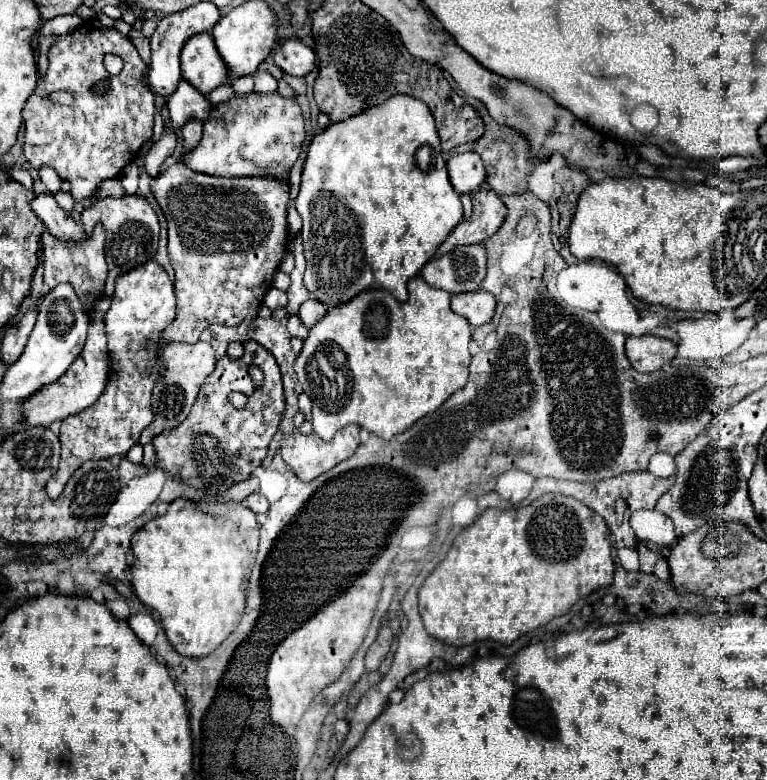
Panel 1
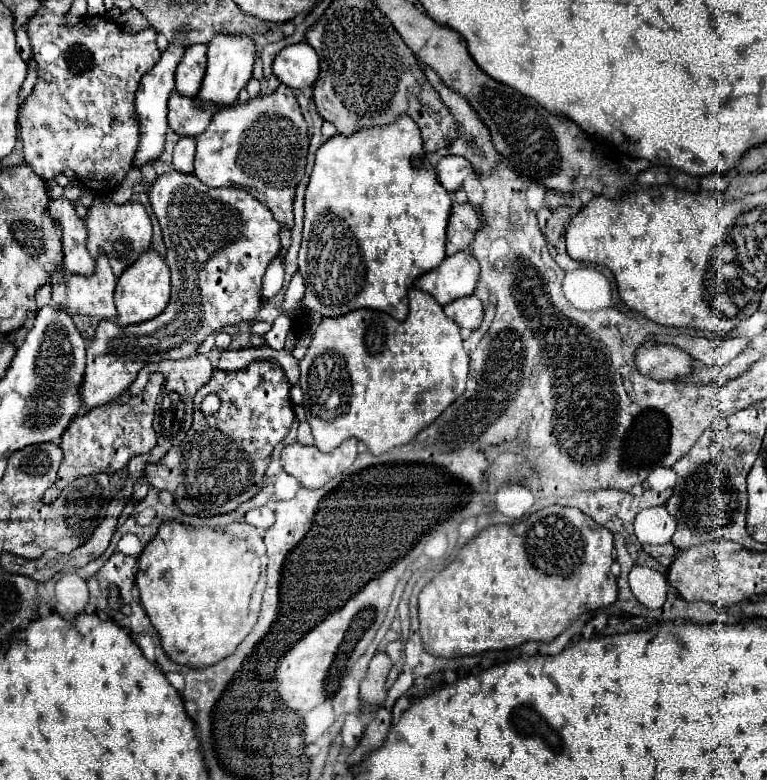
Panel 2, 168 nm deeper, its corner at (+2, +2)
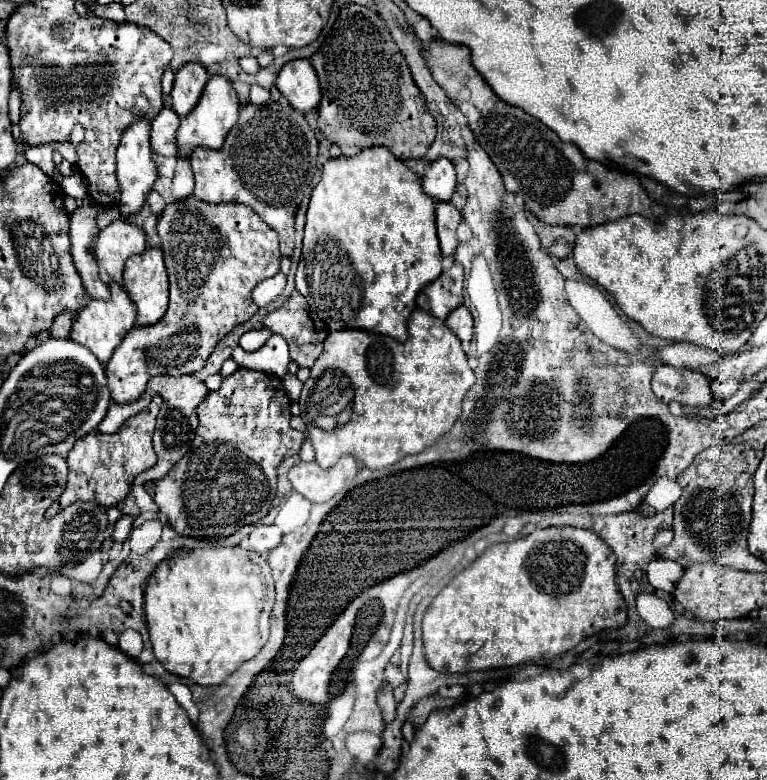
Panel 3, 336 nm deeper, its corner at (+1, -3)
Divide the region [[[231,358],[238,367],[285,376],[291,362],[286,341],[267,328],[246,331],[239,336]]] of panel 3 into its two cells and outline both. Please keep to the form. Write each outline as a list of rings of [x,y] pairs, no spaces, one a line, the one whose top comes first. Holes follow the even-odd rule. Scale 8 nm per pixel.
[[[267,328],[251,329],[239,336],[237,345],[245,349],[246,352],[254,352],[254,350],[261,349],[272,335],[272,331]]]
[[[276,334],[270,336],[268,342],[254,352],[246,352],[245,349],[236,345],[231,351],[231,358],[238,363],[238,367],[281,377],[288,373],[288,365],[291,362],[286,341]]]

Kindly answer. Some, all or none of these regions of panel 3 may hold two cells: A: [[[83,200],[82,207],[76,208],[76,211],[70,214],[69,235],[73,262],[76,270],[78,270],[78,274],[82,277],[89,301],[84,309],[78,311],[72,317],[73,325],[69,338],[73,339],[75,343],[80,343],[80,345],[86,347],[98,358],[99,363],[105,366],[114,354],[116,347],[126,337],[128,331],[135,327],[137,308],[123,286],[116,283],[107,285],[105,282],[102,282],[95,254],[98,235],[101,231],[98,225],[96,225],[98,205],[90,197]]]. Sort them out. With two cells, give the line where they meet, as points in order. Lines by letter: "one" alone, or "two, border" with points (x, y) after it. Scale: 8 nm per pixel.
A: two, border (109, 285), (110, 295), (107, 299), (89, 298)

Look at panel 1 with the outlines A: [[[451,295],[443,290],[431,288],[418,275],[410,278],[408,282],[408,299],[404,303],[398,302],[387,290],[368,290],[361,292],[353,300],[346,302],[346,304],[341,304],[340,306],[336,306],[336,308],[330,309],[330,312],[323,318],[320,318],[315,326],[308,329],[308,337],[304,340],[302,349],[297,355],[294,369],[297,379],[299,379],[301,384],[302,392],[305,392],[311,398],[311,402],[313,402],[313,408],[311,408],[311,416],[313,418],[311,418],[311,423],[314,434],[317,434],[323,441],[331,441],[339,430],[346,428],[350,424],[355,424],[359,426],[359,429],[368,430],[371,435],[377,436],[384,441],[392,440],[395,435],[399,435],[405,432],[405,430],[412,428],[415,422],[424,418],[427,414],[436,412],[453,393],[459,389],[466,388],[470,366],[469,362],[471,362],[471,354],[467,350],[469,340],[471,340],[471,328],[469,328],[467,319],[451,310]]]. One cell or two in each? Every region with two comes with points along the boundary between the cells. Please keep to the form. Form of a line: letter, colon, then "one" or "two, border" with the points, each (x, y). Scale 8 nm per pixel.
A: one

